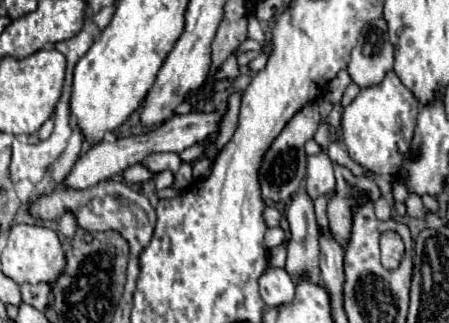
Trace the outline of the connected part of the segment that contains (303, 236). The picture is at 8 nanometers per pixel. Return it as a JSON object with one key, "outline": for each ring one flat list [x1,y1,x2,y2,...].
{"outline":[[299,189,287,209,291,241,287,245,287,273,299,277,303,269,311,269,311,277,319,281,319,231,313,201,305,189]]}

